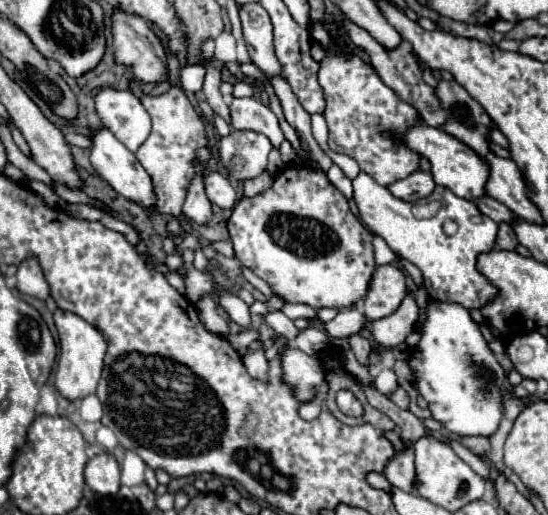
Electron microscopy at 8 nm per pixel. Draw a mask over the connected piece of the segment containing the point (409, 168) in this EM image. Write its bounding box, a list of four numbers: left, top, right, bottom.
[318,22,422,186]

